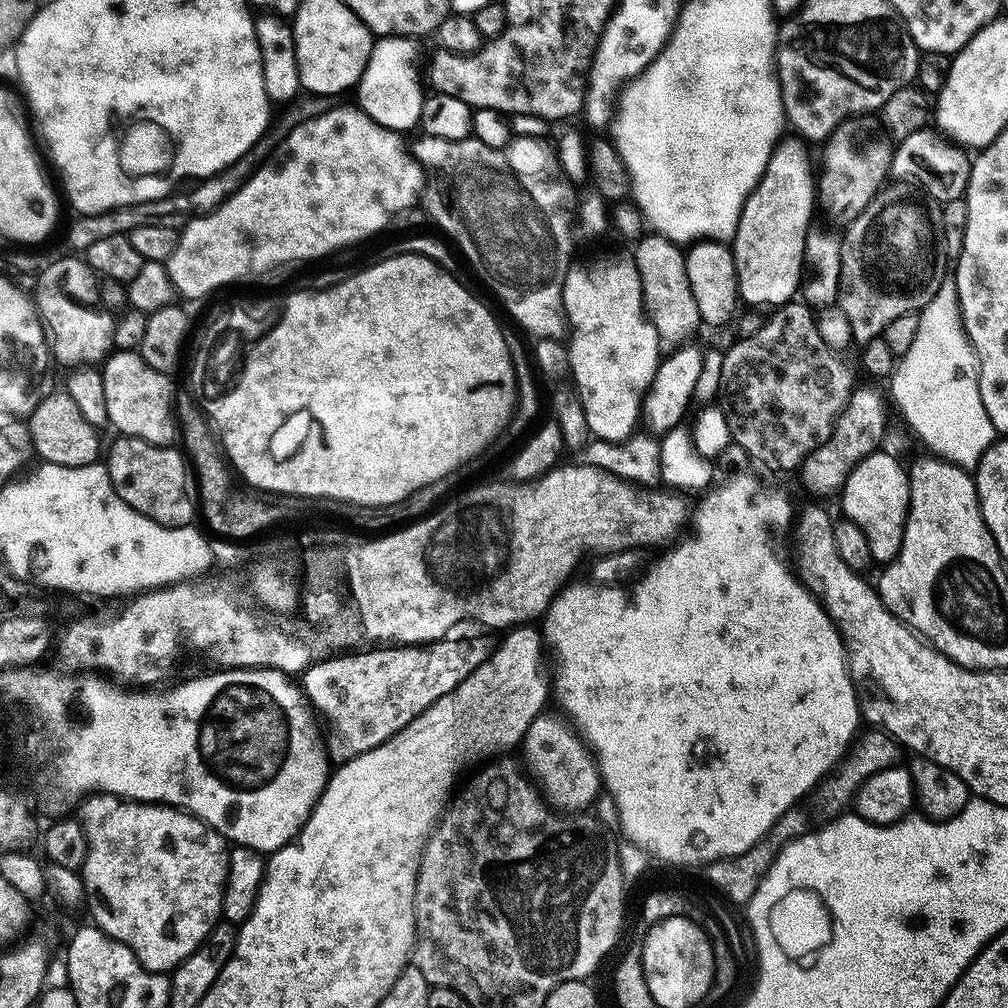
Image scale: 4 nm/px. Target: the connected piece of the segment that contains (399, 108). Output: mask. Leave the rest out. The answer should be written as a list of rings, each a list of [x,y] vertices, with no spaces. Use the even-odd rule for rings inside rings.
[[[379,37],[372,46],[366,70],[356,87],[357,105],[366,115],[386,129],[407,132],[419,125],[424,90],[418,84],[417,41],[411,37]]]

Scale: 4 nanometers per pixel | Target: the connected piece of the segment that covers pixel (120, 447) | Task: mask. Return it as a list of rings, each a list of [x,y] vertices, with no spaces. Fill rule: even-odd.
[[[117,435],[115,439],[112,449],[106,452],[106,467],[118,498],[162,526],[189,527],[193,523],[192,515],[197,515],[198,504],[190,491],[190,468],[185,453],[176,446],[142,442],[133,436]]]

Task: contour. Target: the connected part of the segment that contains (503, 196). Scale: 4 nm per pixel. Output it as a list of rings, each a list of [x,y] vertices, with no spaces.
[[[421,135],[420,141],[414,144],[414,155],[417,161],[419,161],[421,168],[429,177],[432,176],[436,179],[436,185],[429,187],[427,191],[423,193],[422,205],[424,204],[423,211],[429,212],[432,215],[432,220],[445,232],[443,235],[447,237],[453,245],[460,244],[458,252],[465,261],[469,260],[470,263],[476,267],[476,272],[489,284],[490,287],[496,291],[498,299],[504,303],[504,308],[529,332],[533,338],[539,338],[541,340],[552,339],[563,341],[566,333],[569,331],[568,318],[564,314],[564,275],[568,272],[570,265],[573,263],[574,257],[572,257],[572,228],[574,232],[574,220],[568,217],[568,212],[564,208],[575,209],[578,204],[576,200],[577,190],[568,181],[568,176],[563,172],[563,168],[557,160],[557,153],[547,148],[543,139],[536,139],[533,136],[522,136],[519,138],[513,138],[510,143],[504,148],[491,148],[486,146],[482,142],[478,142],[475,138],[469,138],[467,140],[447,140],[446,138],[434,138],[433,136]]]

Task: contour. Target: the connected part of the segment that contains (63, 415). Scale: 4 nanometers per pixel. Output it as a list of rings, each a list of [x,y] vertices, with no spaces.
[[[67,390],[52,392],[45,400],[44,397],[37,399],[26,423],[31,436],[31,447],[36,454],[40,454],[39,459],[43,463],[77,468],[97,463],[101,459],[101,433],[94,426],[90,426],[90,422],[86,422],[82,410],[78,410],[77,403]]]

